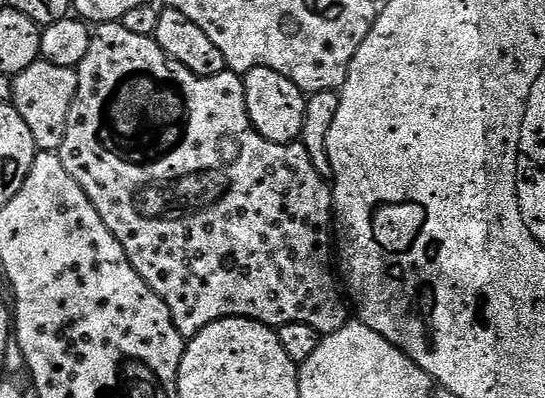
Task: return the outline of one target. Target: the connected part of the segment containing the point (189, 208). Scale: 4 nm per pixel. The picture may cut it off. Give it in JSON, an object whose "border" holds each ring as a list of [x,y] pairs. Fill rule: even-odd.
{"border":[[[121,22],[100,24],[93,29],[88,54],[84,54],[84,62],[78,64],[77,70],[78,89],[68,114],[68,134],[64,134],[64,146],[60,153],[64,170],[68,170],[68,174],[80,182],[92,206],[96,206],[100,218],[104,218],[104,226],[108,226],[116,242],[124,246],[124,254],[128,254],[128,262],[132,262],[136,274],[140,274],[140,278],[144,278],[148,287],[162,299],[164,306],[168,306],[172,322],[183,338],[195,336],[212,322],[228,318],[255,320],[275,330],[288,322],[304,322],[304,326],[312,326],[312,330],[322,336],[346,325],[352,312],[336,271],[336,256],[332,251],[334,194],[331,185],[327,177],[316,174],[316,166],[312,166],[312,158],[308,158],[308,150],[304,150],[302,143],[273,144],[254,129],[248,118],[239,73],[227,70],[215,76],[192,74],[192,70],[180,66],[180,62],[168,58],[153,36],[132,34],[132,30],[124,30]]]}

